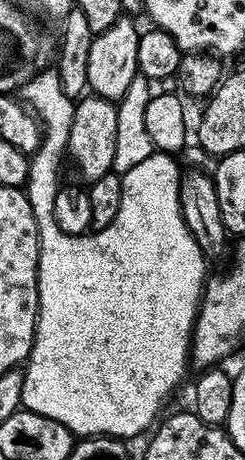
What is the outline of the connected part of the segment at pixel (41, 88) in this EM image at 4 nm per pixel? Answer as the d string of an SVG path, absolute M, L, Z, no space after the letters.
M46 69L40 75L36 75L23 88L23 99L29 110L37 116L43 128L43 138L41 147L29 160L29 181L27 184L31 209L35 213L35 221L41 234L41 252L37 266L37 292L39 293L37 331L33 335L33 348L29 350L27 366L24 368L25 380L23 381L21 406L26 411L34 411L43 417L51 417L51 421L59 421L59 425L63 425L77 437L112 435L115 439L130 441L129 439L143 434L145 430L148 432L158 422L157 414L160 413L161 406L168 401L169 394L180 385L181 378L185 375L185 366L187 368L190 366L189 345L193 342L193 323L197 319L197 309L201 306L201 293L207 282L206 257L199 249L197 242L191 237L191 233L183 221L183 213L179 205L179 185L183 171L182 168L177 168L177 163L173 160L176 158L172 154L154 150L153 154L147 157L145 161L140 161L135 170L137 183L131 183L131 181L125 183L123 205L119 205L119 213L115 213L115 221L111 221L111 225L100 228L96 233L65 235L63 230L56 225L54 208L55 197L59 188L57 178L61 175L61 153L63 157L63 152L66 150L66 132L72 123L75 103L63 91L60 77L53 69Z

